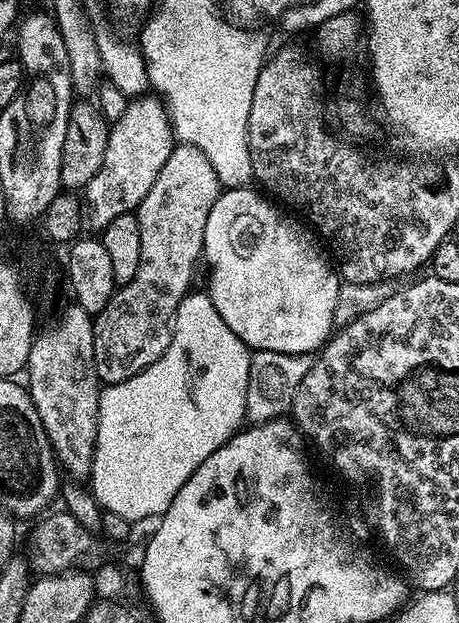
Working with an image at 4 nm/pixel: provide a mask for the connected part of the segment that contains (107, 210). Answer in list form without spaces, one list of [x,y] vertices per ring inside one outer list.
[[[152,93],[133,98],[122,117],[111,124],[102,169],[94,173],[94,181],[87,183],[82,192],[87,226],[89,223],[96,230],[93,232],[100,233],[114,217],[133,214],[142,197],[150,193],[150,185],[154,185],[158,173],[162,173],[162,165],[166,165],[173,146],[171,123],[161,100]]]

